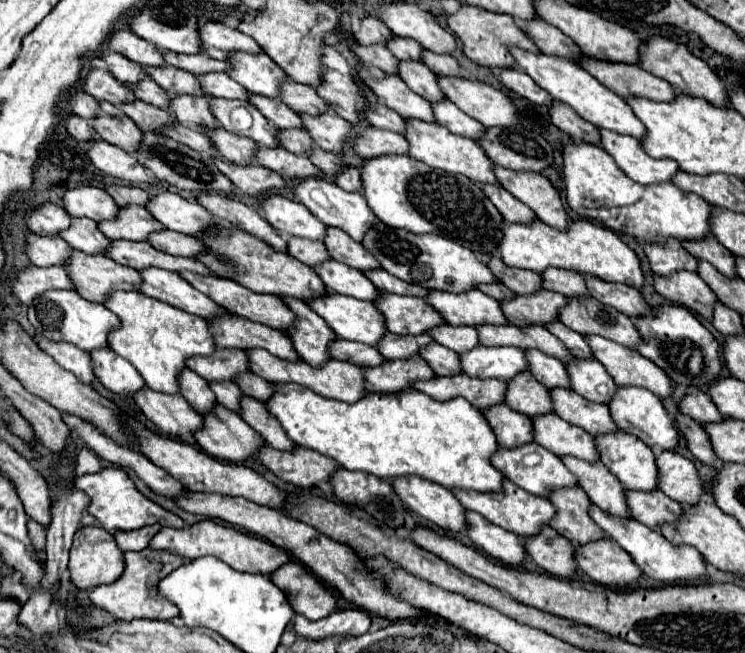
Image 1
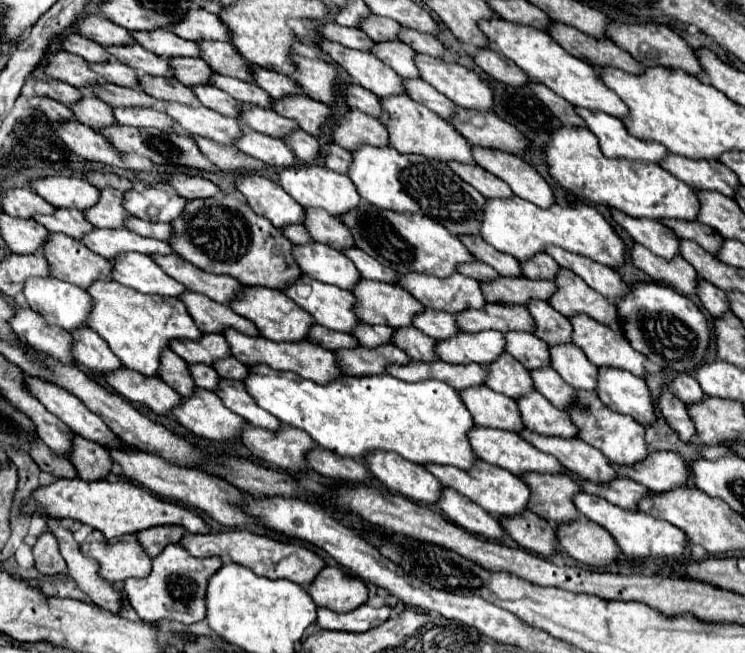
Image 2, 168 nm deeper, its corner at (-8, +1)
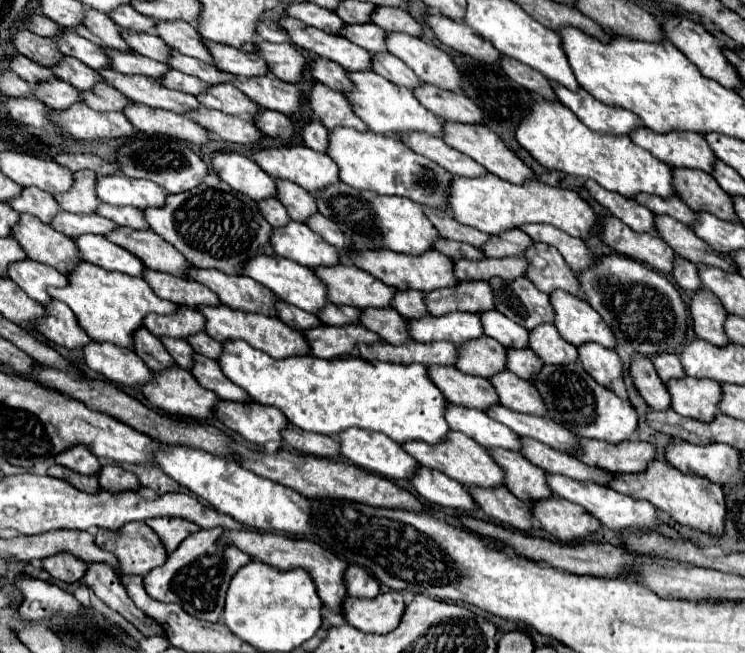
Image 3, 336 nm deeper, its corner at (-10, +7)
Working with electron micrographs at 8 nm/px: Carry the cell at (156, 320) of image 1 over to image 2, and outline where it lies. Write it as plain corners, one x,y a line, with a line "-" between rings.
98,281
88,287
94,307
88,319
92,327
122,361
124,367
134,369
146,377
158,377
162,351
174,339
202,339
202,331
196,327
182,299
166,299
158,295
144,295
130,287
122,287
116,281

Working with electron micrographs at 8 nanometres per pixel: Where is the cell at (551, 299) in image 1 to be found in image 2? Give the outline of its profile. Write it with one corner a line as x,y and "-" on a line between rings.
502,279
482,283
482,293
488,303
504,305
528,305
532,299
550,301
556,293
556,283
538,283
532,279

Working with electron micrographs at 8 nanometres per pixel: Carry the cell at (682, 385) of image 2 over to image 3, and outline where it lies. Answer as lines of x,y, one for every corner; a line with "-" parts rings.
660,353
652,359
656,371
658,371
658,377
662,381
668,381
668,379
678,379
678,377
686,377
684,371
680,369
680,359
672,353

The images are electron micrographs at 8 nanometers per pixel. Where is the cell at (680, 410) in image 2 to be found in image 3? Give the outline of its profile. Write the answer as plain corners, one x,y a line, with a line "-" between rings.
634,353
632,361
630,361
630,377
632,377
632,383
638,389
638,393
644,397
644,401
652,409
656,409
656,411
670,409
670,397
668,397
666,385
656,375
656,369
650,359
646,359
640,353

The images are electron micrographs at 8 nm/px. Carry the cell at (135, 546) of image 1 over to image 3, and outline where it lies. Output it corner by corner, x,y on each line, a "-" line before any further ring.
156,517
156,519
146,519
146,525
152,527
160,539
166,545
166,551
172,553
188,535
200,531
200,527
192,521
180,519
180,517

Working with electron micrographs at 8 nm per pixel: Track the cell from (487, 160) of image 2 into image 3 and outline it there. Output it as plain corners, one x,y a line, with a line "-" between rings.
442,121
442,139
456,151
468,155
470,159
474,159
476,163
480,163
488,173
500,177
500,179
506,179
510,183
522,183
522,181
528,181
528,179
534,179
534,173
532,169
528,169
504,143
502,139
490,131
488,127
484,125
478,125
478,123
458,123
458,121

